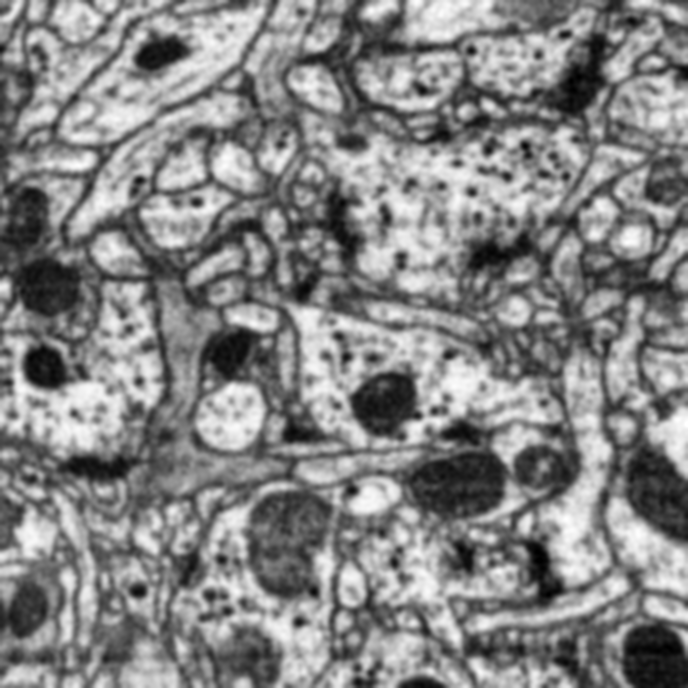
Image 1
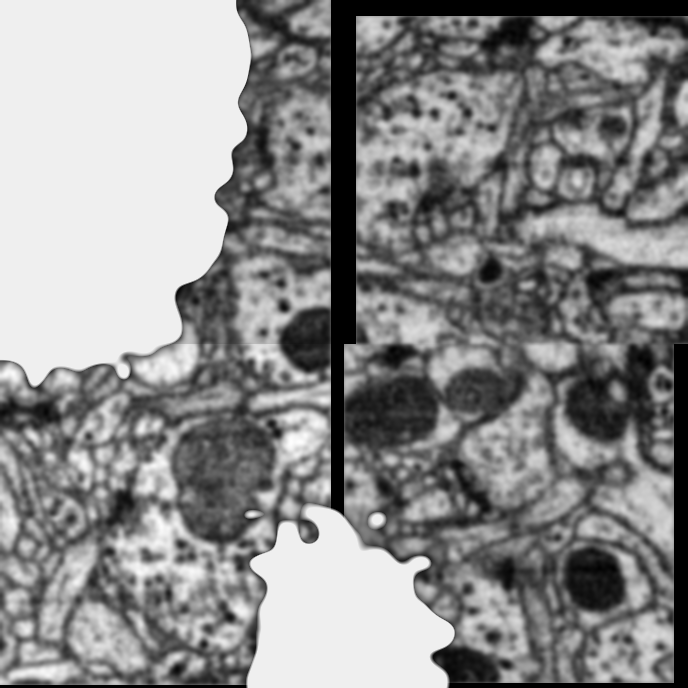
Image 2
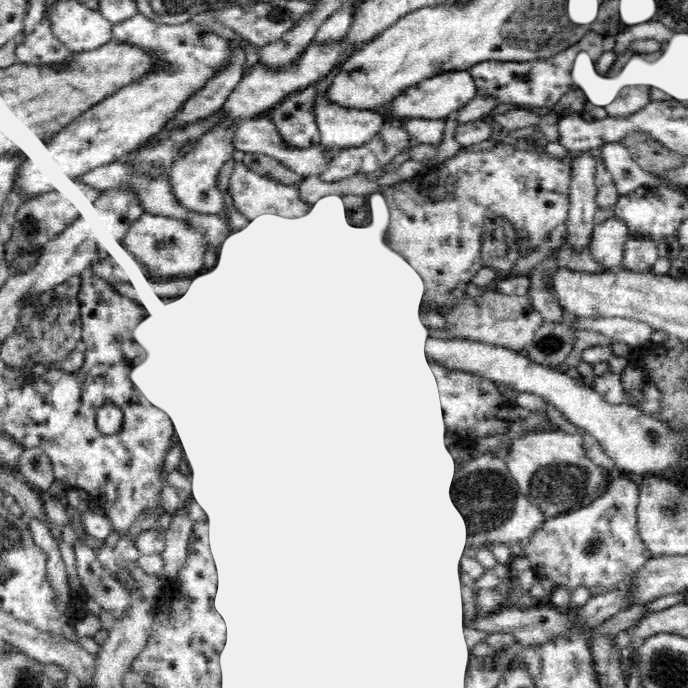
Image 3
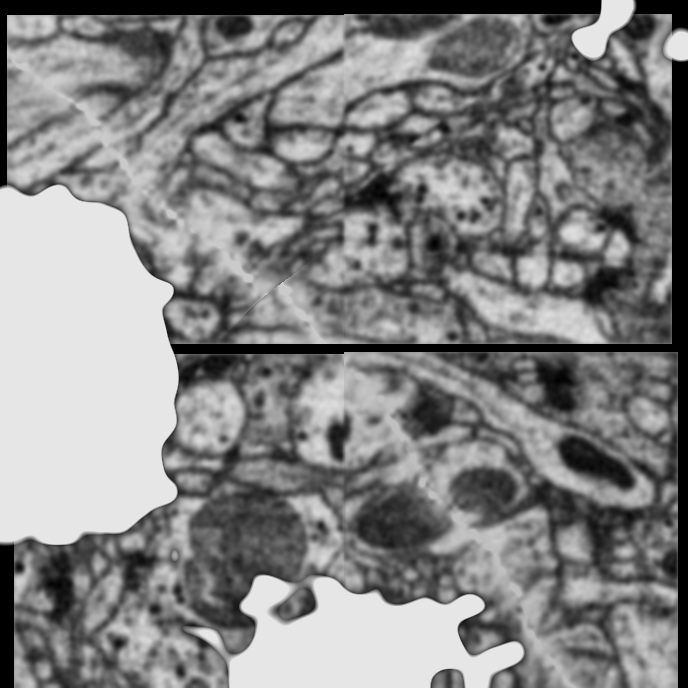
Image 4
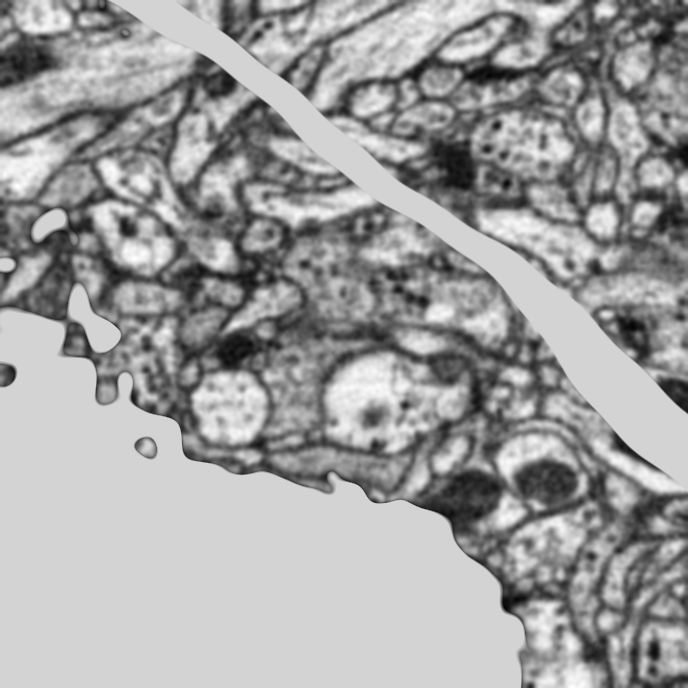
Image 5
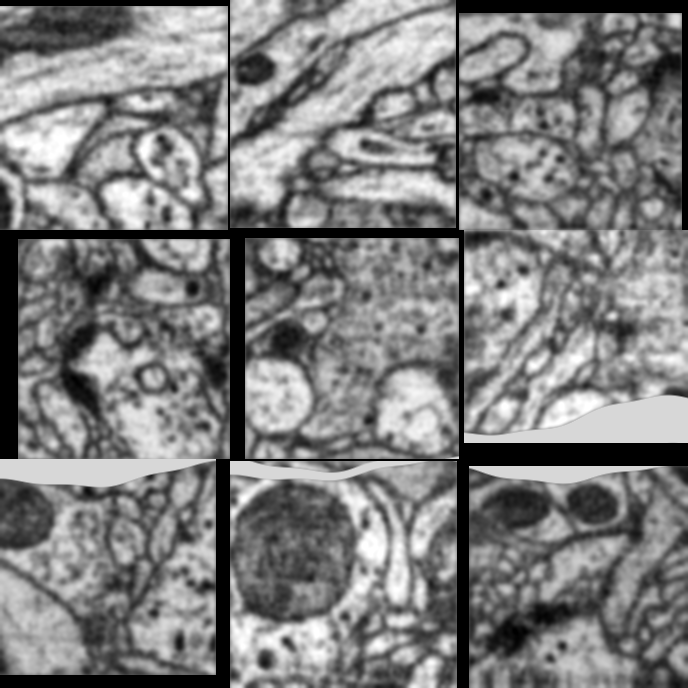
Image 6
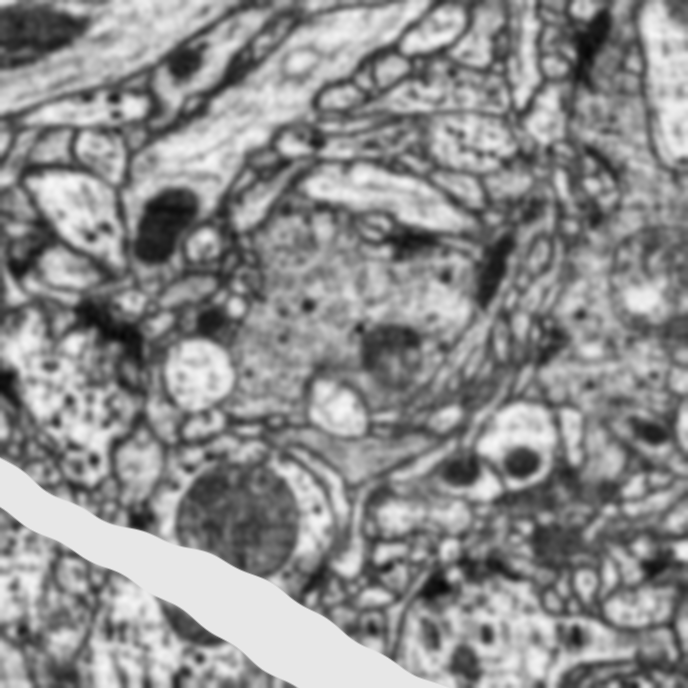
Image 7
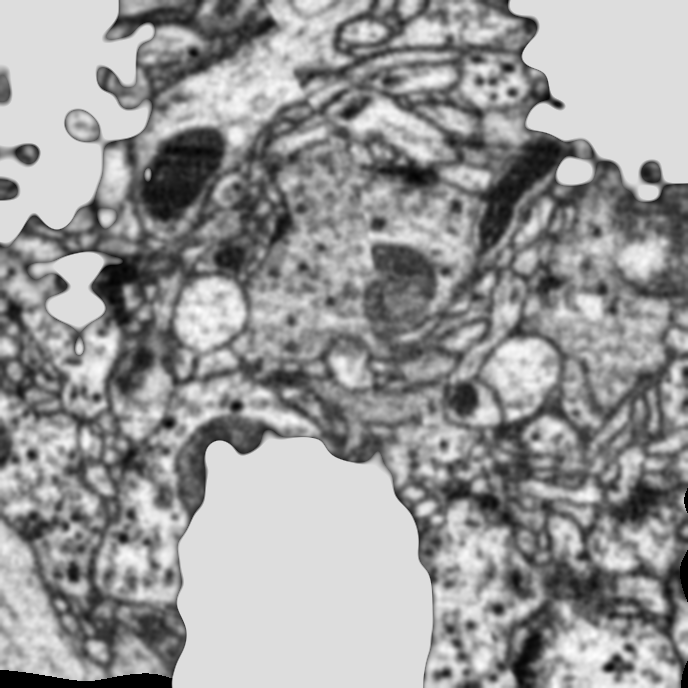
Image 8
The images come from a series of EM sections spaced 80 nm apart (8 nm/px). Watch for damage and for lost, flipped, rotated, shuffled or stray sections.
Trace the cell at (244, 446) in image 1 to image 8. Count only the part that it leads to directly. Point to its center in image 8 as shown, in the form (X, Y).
(211, 311)

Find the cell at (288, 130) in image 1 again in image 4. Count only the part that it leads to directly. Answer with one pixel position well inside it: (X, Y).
(245, 126)

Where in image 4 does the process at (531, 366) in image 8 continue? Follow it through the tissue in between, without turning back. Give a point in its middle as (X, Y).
(485, 484)

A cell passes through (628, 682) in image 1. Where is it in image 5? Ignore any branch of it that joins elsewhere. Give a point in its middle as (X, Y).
(666, 651)

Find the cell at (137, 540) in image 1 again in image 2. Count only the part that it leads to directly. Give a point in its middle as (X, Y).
(100, 423)

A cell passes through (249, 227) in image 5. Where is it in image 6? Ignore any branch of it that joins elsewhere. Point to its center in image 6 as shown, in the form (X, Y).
(302, 214)

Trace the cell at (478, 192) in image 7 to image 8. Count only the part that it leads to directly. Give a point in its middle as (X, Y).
(445, 116)

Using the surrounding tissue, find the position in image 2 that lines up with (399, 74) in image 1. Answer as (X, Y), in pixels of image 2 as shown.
(315, 11)

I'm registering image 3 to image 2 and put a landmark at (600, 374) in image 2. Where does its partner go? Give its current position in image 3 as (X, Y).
(681, 472)

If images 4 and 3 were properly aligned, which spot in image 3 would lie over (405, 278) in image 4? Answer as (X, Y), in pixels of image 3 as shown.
(473, 272)

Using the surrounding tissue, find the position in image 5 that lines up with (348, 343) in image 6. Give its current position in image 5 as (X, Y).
(303, 343)

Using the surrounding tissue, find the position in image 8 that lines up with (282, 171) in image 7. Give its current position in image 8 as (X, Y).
(308, 123)

